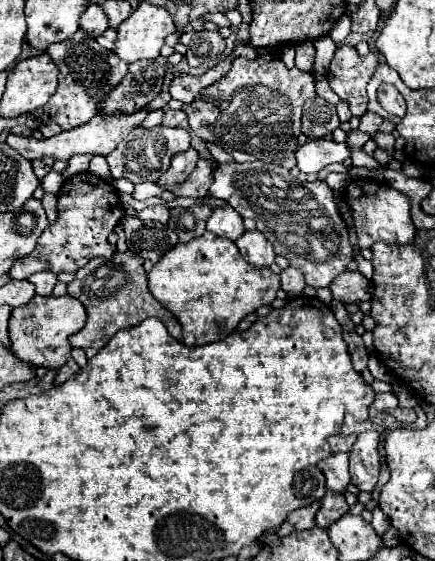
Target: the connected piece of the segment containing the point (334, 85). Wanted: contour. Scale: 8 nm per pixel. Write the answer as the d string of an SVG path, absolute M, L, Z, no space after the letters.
M341 45L331 59L331 67L327 73L331 89L339 95L341 101L349 103L353 115L361 117L367 111L367 81L375 73L381 63L381 55L377 51L367 53L365 57L357 55L355 47Z

